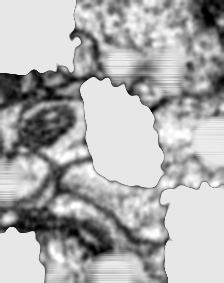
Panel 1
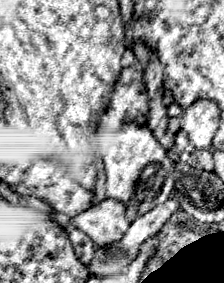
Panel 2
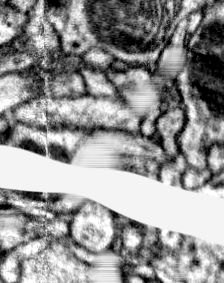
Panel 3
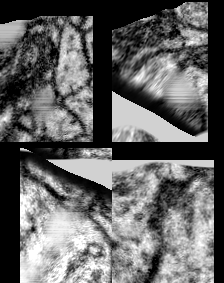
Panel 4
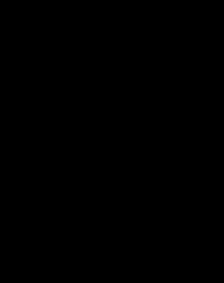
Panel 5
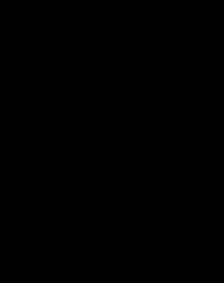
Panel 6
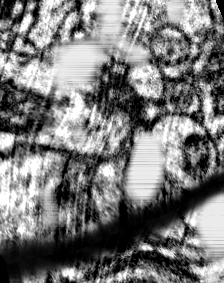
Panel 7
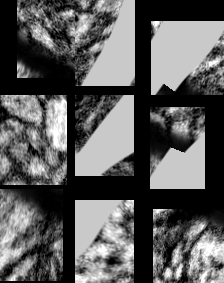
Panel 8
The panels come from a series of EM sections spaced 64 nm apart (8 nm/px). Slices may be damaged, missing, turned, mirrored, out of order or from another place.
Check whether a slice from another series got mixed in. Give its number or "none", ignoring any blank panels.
3

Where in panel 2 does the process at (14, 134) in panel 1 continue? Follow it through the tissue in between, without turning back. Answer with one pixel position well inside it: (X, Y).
(111, 259)

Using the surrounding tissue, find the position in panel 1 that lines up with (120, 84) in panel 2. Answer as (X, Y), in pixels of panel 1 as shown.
(154, 105)

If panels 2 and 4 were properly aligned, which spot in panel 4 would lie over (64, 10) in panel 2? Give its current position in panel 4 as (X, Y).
(60, 276)

